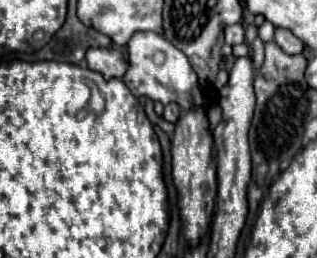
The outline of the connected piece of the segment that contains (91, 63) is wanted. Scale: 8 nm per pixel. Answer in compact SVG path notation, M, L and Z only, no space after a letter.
M104 47L104 49L88 49L86 51L86 63L92 71L102 73L106 79L114 79L114 77L124 77L126 69L128 69L128 61L124 59L124 55L114 49L114 47Z

